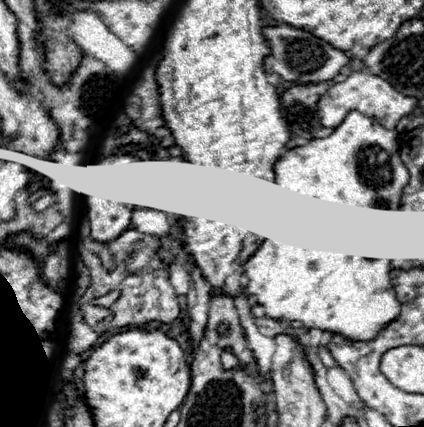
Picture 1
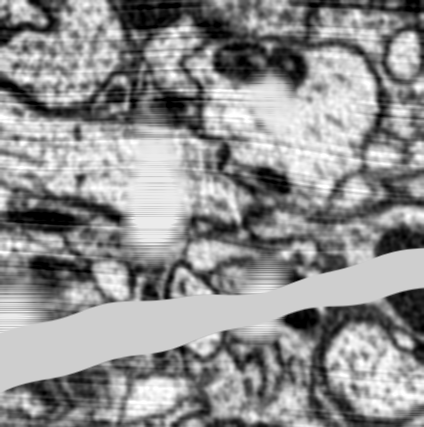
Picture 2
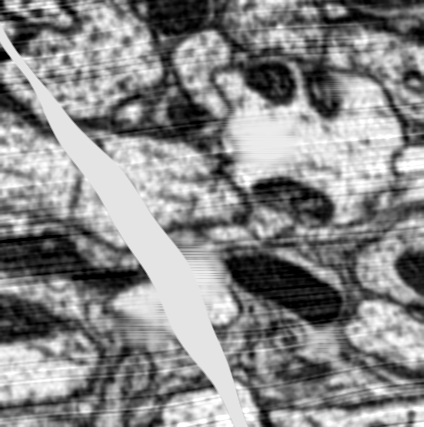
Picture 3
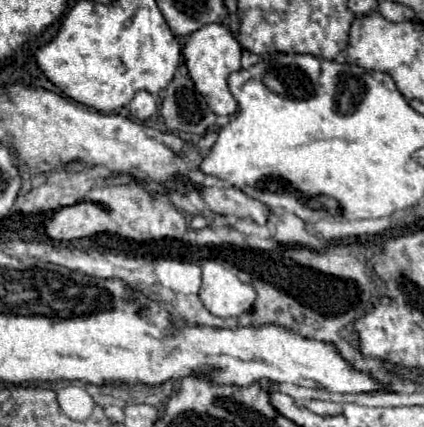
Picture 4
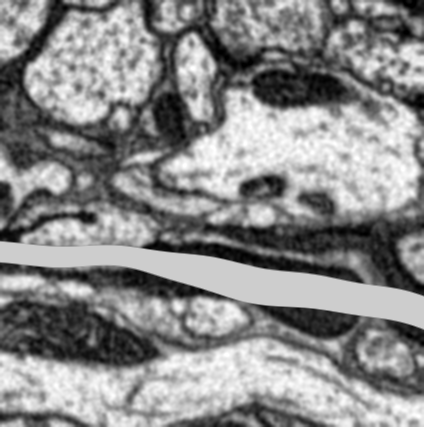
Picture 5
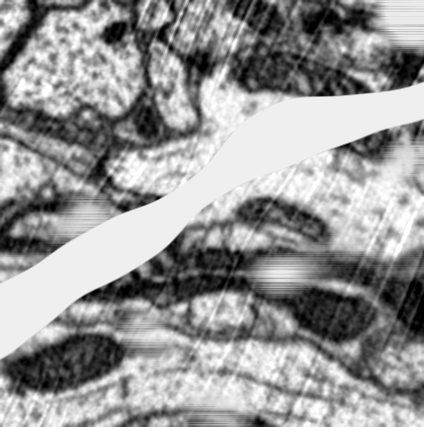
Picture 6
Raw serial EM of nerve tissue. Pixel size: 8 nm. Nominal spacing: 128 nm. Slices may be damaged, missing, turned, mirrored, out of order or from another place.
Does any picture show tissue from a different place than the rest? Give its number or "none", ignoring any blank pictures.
none

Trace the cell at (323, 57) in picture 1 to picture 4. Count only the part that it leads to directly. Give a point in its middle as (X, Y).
(144, 105)

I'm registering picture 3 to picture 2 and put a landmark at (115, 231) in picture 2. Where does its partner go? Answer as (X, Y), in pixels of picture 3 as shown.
(104, 265)

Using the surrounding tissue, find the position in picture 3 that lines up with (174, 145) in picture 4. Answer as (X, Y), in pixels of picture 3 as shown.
(169, 154)

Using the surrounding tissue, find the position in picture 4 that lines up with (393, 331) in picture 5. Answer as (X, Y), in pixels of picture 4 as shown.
(411, 307)

